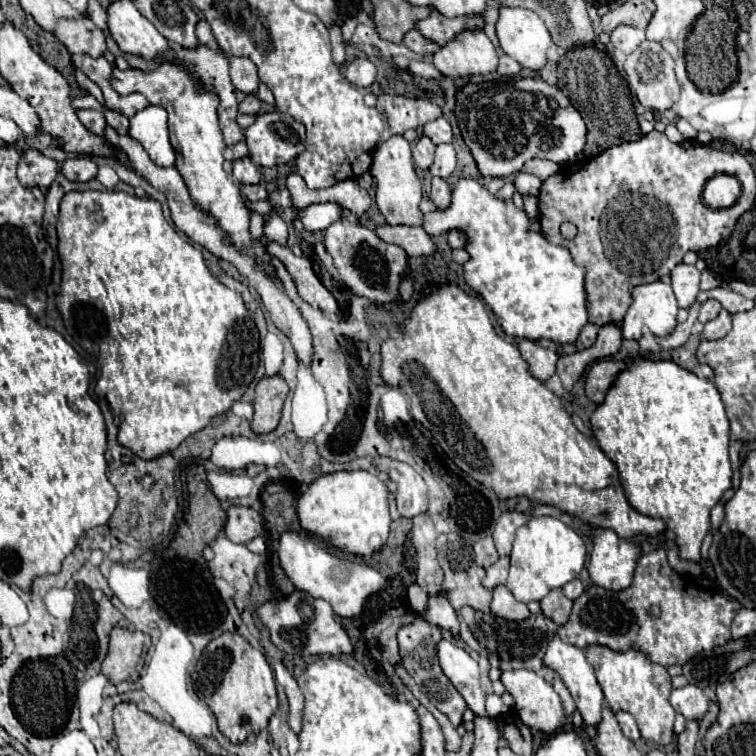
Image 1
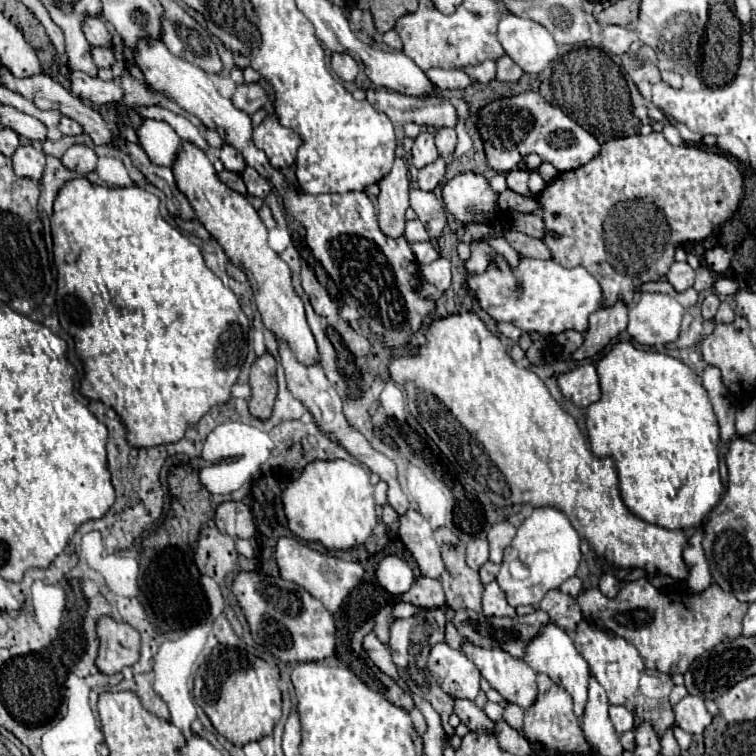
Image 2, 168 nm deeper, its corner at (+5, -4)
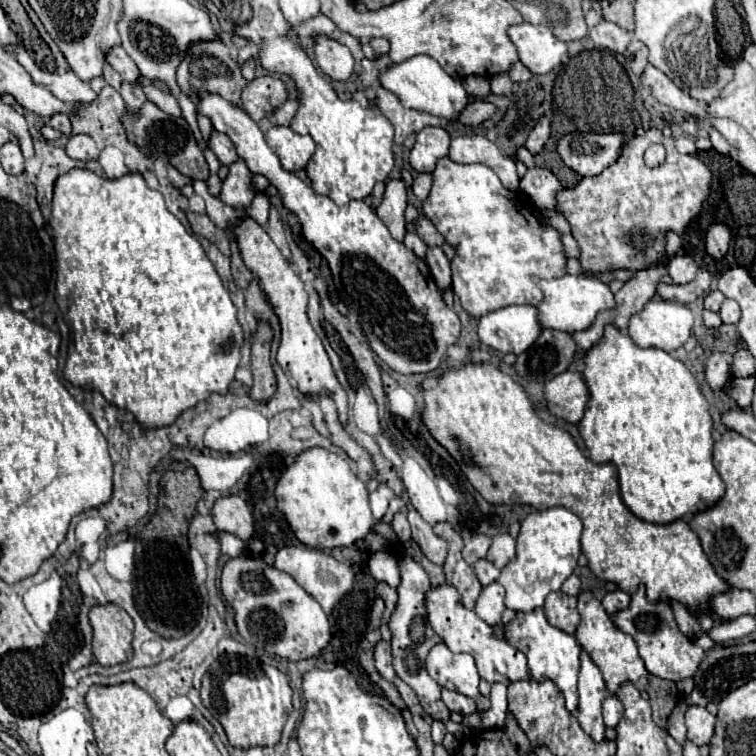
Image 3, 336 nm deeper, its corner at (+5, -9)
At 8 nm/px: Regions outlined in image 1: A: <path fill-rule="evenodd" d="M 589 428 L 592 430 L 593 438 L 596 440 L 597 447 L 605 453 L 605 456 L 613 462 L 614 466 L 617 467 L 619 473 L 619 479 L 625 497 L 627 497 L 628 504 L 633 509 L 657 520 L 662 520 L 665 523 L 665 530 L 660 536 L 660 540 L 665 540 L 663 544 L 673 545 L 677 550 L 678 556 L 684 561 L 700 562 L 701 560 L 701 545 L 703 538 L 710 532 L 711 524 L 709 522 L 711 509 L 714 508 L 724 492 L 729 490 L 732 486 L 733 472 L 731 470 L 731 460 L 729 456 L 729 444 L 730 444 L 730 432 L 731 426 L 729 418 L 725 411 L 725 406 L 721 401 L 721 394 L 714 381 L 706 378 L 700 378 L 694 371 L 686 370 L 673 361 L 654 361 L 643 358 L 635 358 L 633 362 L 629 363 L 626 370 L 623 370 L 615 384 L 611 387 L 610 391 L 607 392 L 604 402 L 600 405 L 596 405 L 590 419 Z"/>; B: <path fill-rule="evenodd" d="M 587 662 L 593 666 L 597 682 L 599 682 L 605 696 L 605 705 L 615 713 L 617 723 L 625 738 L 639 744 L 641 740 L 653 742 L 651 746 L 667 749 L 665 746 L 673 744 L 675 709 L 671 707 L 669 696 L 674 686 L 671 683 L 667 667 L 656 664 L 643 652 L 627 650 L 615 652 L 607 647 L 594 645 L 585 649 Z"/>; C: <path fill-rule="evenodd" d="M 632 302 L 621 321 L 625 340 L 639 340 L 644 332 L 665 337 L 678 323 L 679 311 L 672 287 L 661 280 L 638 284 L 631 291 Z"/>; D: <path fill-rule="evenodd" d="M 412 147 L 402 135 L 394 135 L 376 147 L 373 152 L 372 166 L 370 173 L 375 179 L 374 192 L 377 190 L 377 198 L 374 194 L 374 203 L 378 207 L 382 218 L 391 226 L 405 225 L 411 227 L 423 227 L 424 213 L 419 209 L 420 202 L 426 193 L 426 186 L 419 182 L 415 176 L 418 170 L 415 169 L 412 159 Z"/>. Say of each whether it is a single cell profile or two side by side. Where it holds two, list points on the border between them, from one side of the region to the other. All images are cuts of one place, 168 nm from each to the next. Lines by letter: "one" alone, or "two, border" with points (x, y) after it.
A: one
B: two, border (615, 713), (621, 710), (626, 711), (634, 719), (642, 739)
C: one
D: one

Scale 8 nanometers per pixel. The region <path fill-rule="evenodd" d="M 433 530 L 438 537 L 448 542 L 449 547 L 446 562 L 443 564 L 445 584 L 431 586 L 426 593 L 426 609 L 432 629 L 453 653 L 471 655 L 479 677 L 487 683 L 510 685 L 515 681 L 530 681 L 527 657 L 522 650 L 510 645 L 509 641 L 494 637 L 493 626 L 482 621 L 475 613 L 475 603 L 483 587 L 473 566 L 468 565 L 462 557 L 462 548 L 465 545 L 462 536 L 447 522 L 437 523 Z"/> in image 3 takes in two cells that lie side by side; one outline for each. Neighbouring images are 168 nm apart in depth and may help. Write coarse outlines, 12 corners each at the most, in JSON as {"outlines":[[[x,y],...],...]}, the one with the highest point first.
{"outlines":[[[447,522],[433,530],[449,545],[445,584],[475,610],[483,587],[462,557],[462,536]],[[431,586],[428,621],[453,653],[474,659],[481,679],[530,681],[527,657],[459,602]]]}

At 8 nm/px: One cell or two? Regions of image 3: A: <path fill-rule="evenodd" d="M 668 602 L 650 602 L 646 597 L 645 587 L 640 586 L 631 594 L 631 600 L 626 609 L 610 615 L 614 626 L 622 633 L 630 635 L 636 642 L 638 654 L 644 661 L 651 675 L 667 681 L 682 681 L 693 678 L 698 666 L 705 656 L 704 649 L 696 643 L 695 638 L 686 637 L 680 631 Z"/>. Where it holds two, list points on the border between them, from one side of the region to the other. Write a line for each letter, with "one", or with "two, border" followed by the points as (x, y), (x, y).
A: one

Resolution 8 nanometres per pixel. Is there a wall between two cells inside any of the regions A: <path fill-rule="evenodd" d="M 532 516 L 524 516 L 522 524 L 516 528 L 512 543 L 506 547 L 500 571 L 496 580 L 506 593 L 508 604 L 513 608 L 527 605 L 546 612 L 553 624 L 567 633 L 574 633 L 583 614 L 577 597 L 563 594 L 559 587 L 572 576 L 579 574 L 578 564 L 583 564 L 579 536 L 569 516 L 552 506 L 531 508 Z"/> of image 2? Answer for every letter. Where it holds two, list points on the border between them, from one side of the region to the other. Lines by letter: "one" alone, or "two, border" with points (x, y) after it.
A: two, border (558, 589), (550, 589), (539, 601), (538, 607)

